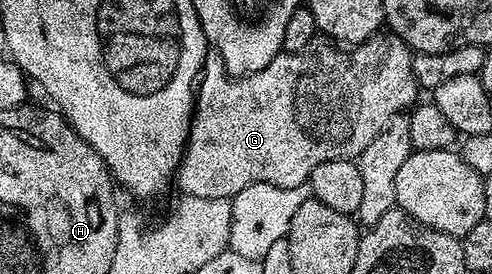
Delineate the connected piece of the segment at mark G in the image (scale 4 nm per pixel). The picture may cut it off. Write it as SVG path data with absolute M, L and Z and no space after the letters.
M383 35L370 36L365 43L352 47L350 50L344 50L331 42L323 42L327 44L316 43L310 48L302 48L299 52L282 51L277 58L273 58L273 62L269 62L269 66L265 66L265 70L257 70L253 74L238 78L227 73L221 54L217 54L214 50L208 51L203 63L203 71L197 81L195 111L191 118L191 131L187 133L187 147L183 149L183 160L179 164L177 173L177 185L179 184L180 188L178 191L184 196L192 195L195 198L219 198L230 201L242 188L253 183L272 183L273 186L293 188L299 184L308 183L313 170L317 166L321 166L321 162L355 160L359 157L365 150L365 146L369 146L369 142L373 142L373 138L377 138L379 131L394 116L406 113L416 103L417 97L415 95L420 95L421 92L413 74L413 62L411 61L413 53L411 49L400 36Z

